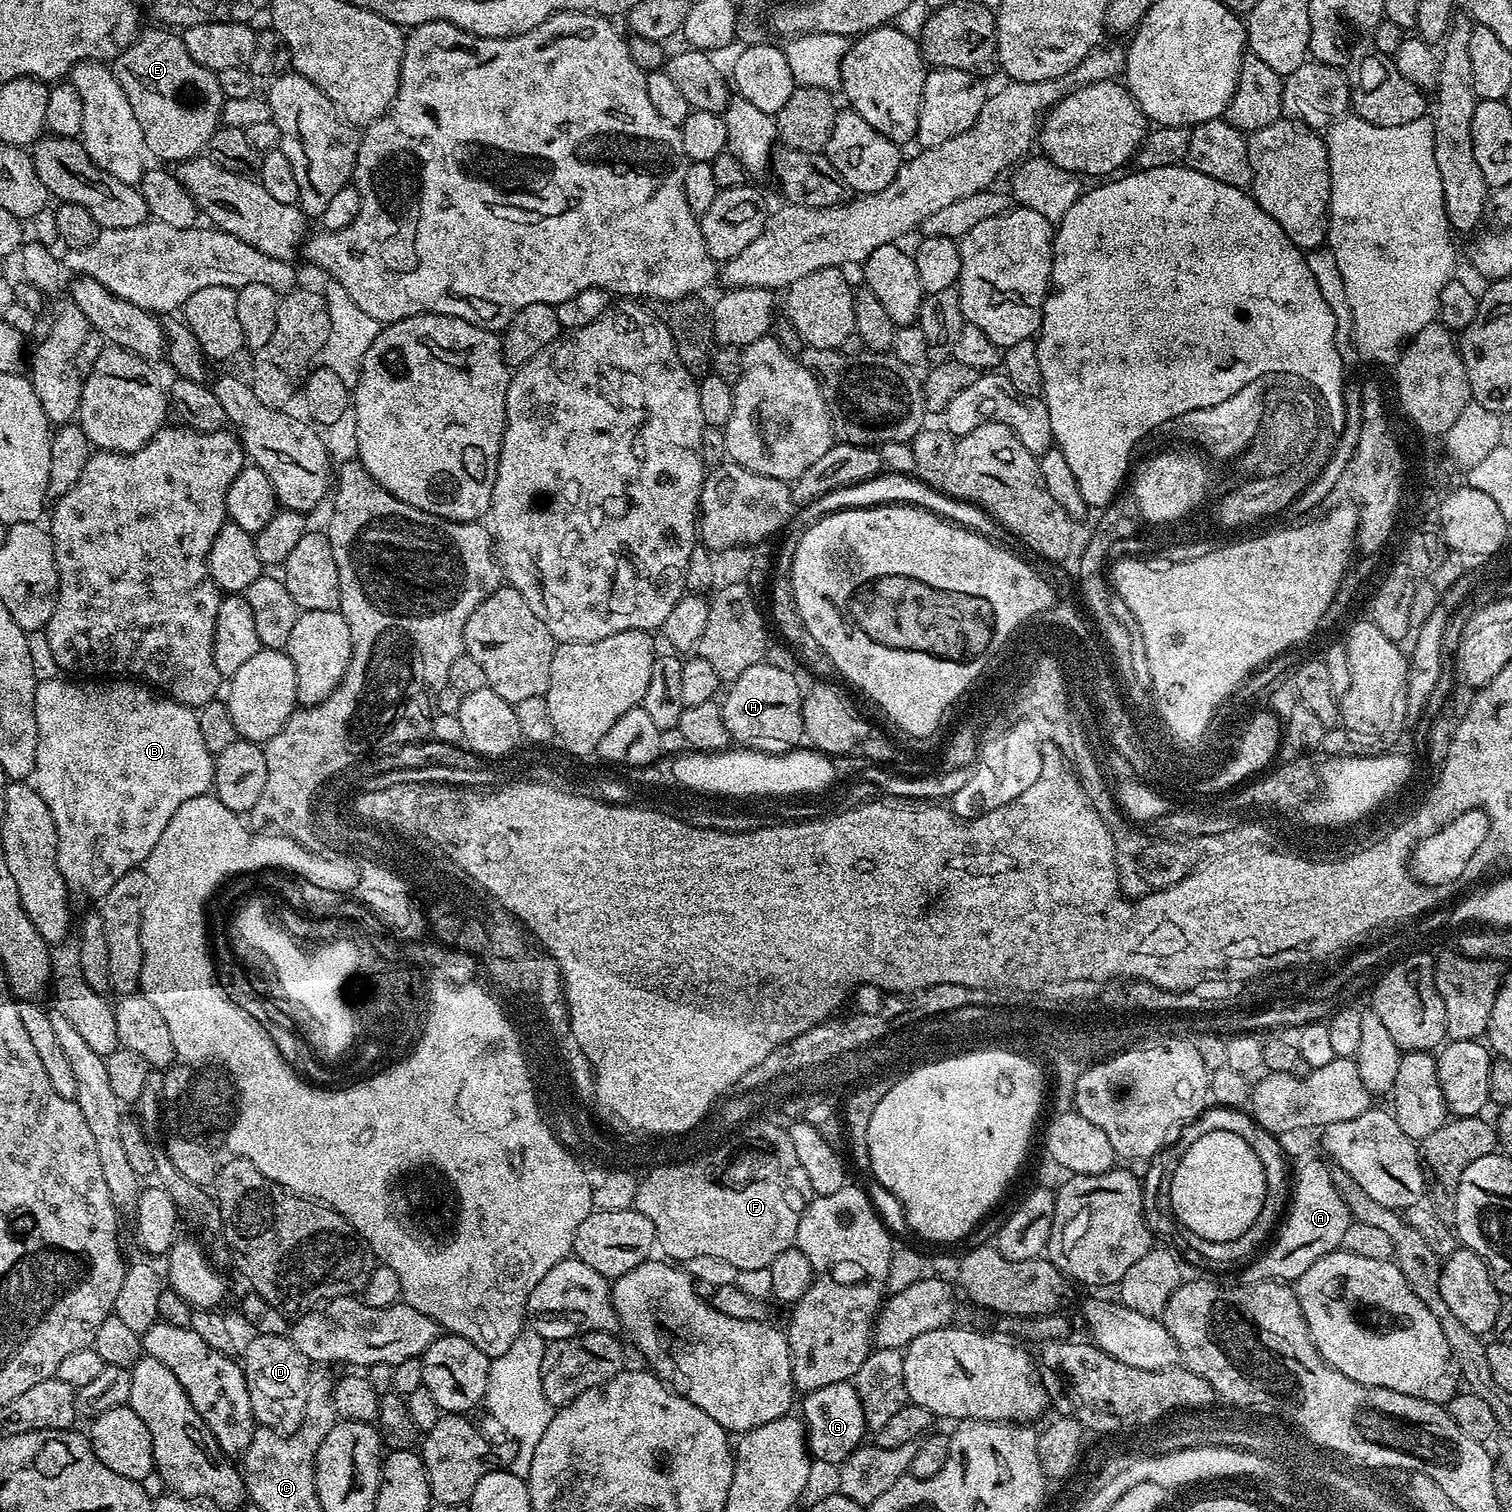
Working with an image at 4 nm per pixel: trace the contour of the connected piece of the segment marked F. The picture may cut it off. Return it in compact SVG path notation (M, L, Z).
M787 1131L778 1140L756 1140L748 1146L748 1150L740 1150L740 1154L732 1152L728 1156L734 1156L728 1160L728 1192L722 1192L722 1182L720 1188L716 1188L714 1176L710 1180L708 1172L712 1164L722 1160L722 1156L712 1156L708 1164L692 1164L692 1168L666 1167L663 1171L655 1172L651 1180L641 1183L637 1210L653 1222L656 1244L669 1261L685 1262L705 1255L722 1258L723 1262L730 1263L738 1270L762 1270L770 1267L782 1250L795 1245L798 1222L814 1193L802 1162L798 1162L798 1154L794 1154L794 1144L790 1142Z

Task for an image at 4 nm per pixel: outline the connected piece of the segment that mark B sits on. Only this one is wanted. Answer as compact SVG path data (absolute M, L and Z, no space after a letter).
M57 678L37 683L34 694L34 714L38 722L38 754L30 783L38 790L38 794L42 794L46 806L50 806L50 814L54 818L54 830L56 831L58 870L65 883L73 893L97 892L97 894L103 894L108 891L108 887L115 880L122 878L122 874L139 869L147 861L158 838L162 838L162 830L166 830L170 818L174 818L174 810L178 810L178 806L182 806L182 802L190 802L190 798L207 793L211 789L214 753L206 750L206 742L202 742L202 730L198 730L197 713L193 709L187 708L186 705L179 704L177 700L161 698L154 694L151 687L140 682L133 682L128 678L105 683L108 684L105 688L99 688L96 685L99 683L96 682L75 684L72 680L75 679Z

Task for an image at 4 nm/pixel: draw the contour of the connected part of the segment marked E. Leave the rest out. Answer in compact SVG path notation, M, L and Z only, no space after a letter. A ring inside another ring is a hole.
M160 26L153 29L153 32L141 31L135 42L111 61L110 67L134 109L138 126L142 126L145 149L151 155L153 152L160 162L191 160L207 149L210 138L221 127L220 112L224 109L225 98L220 89L220 77L217 73L206 70L206 66L198 66L198 62L194 62L194 58L186 54L183 39L175 31L165 30Z

